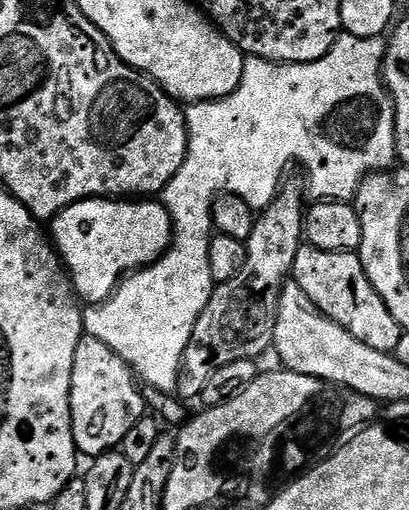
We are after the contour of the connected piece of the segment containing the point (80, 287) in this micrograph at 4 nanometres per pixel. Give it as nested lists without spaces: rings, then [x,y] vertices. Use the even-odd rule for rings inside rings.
[[[84,198],[81,202],[76,202],[70,206],[65,207],[64,210],[60,210],[56,216],[51,220],[51,226],[53,226],[53,234],[51,230],[51,241],[54,246],[57,247],[57,252],[61,256],[62,262],[65,263],[65,268],[69,272],[69,280],[73,284],[73,289],[77,291],[78,299],[85,304],[100,304],[108,300],[113,295],[113,291],[117,289],[119,283],[126,276],[144,268],[152,266],[157,262],[165,251],[169,249],[173,244],[173,221],[171,216],[167,212],[164,201],[161,200],[149,200],[146,206],[141,206],[138,210],[133,210],[129,214],[128,201],[118,200],[115,198]]]

